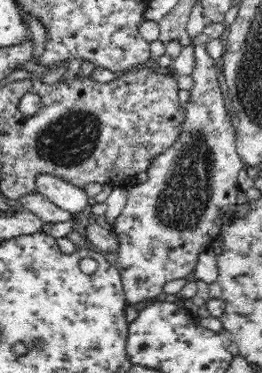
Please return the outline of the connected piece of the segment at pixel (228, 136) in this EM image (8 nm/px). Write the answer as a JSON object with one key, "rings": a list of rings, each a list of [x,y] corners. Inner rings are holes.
{"rings":[[[204,44],[194,46],[196,67],[192,71],[194,85],[190,99],[183,103],[184,121],[176,141],[156,156],[148,166],[148,179],[133,186],[124,210],[113,221],[112,231],[118,236],[118,258],[115,266],[119,270],[126,301],[133,306],[140,301],[162,295],[164,285],[182,279],[195,270],[198,257],[214,245],[222,226],[234,219],[238,197],[238,173],[245,169],[235,146],[236,130],[230,122],[232,114],[224,102],[216,63],[209,57]]]}

